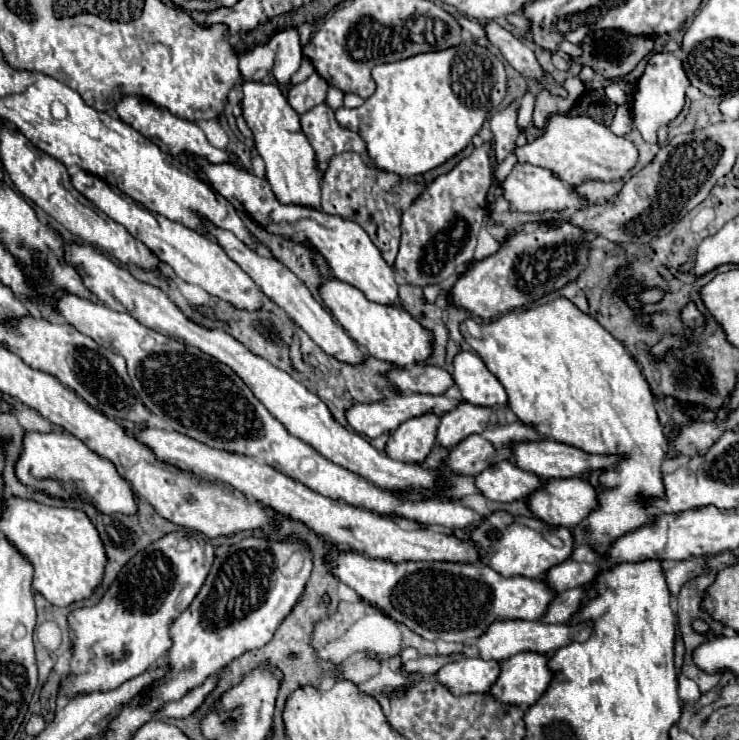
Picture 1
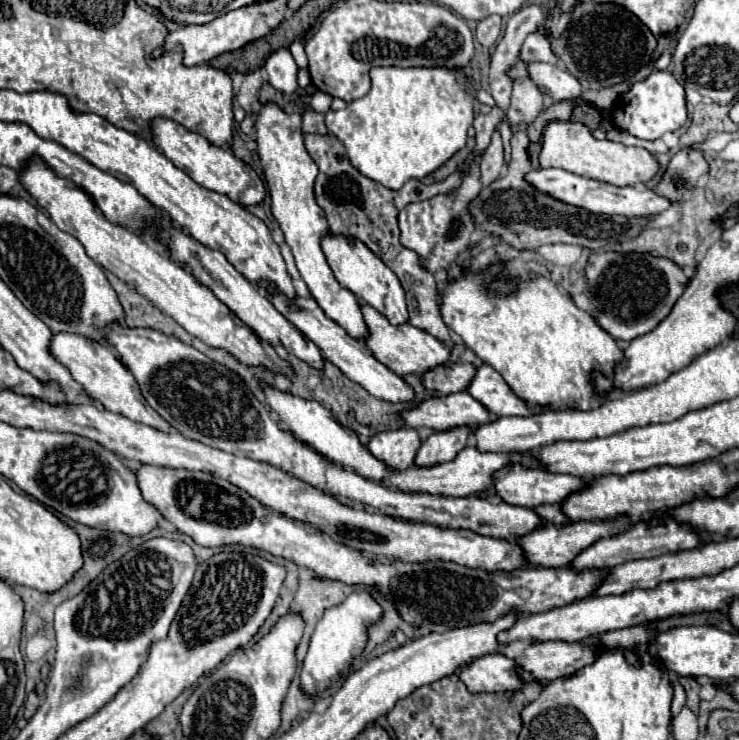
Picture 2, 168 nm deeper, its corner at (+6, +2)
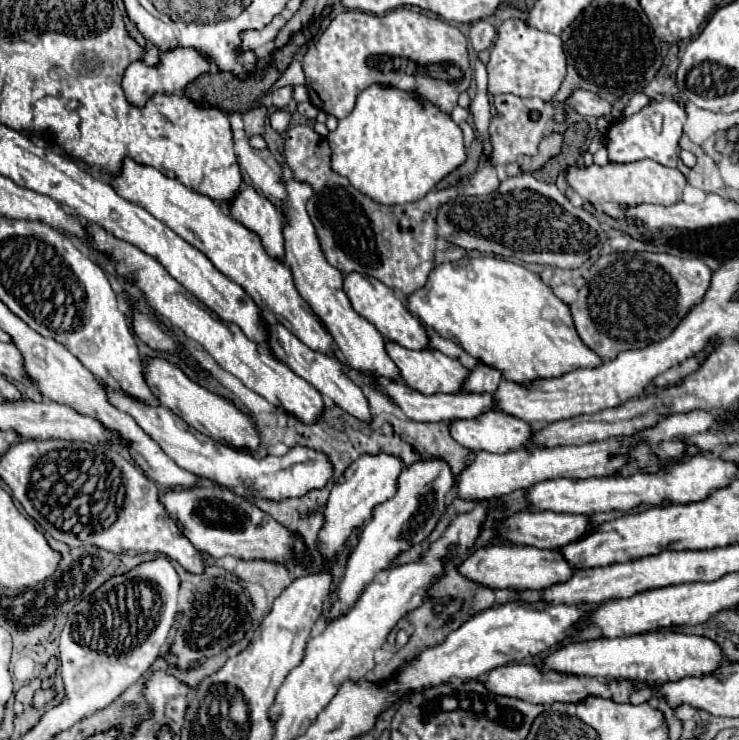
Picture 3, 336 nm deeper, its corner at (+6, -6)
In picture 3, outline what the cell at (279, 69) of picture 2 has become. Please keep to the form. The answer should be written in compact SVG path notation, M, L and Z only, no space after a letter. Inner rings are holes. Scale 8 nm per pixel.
M282 86L276 92L272 92L272 104L276 108L286 108L288 102L292 100L292 94L294 94L294 86Z

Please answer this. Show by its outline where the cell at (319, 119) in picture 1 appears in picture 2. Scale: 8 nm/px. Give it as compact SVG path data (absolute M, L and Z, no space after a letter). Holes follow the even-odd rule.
M312 110L304 112L304 122L302 122L302 130L304 132L328 132L326 130L326 124L324 124L324 116L322 114L316 114Z

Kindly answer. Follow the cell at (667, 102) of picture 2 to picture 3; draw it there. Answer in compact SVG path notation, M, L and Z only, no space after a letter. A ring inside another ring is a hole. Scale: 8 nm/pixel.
M650 100L638 114L632 114L628 118L616 120L606 134L606 148L608 148L608 158L610 162L634 162L642 158L656 160L660 164L676 166L678 158L678 140L682 138L682 128L686 124L686 112L684 108L672 100Z

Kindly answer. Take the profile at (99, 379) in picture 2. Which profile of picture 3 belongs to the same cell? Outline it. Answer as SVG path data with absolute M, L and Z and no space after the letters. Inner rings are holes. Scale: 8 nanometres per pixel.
M104 384L108 392L108 400L116 404L122 412L128 412L148 436L164 448L164 452L184 470L210 478L226 488L230 488L236 494L250 494L250 496L260 496L260 498L272 498L272 500L284 500L292 496L302 496L312 488L322 488L330 476L332 476L332 464L326 460L324 454L296 446L292 448L286 456L266 456L266 458L254 458L250 452L244 450L234 450L226 444L220 444L188 424L184 424L176 414L172 414L168 408L162 406L150 406L144 404L142 400L136 400L134 396L128 396L126 392L112 390Z

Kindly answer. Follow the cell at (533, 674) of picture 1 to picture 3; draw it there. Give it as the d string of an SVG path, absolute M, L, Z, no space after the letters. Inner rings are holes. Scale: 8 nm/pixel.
M658 630L648 634L624 636L624 638L600 638L570 642L542 660L542 672L572 672L572 676L596 676L596 678L622 678L622 680L648 680L648 684L664 680L680 680L680 676L704 676L712 668L720 668L722 648L706 638L694 634L678 634L672 630Z

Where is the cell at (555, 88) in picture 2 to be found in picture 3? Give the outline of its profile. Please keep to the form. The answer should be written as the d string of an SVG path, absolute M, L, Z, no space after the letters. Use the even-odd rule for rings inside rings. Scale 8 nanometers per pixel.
M576 88L576 92L572 92L572 96L568 96L566 104L568 104L568 108L572 108L578 114L594 116L594 118L600 118L600 116L608 114L610 108L612 108L610 102L602 100L594 92L580 92L580 88Z

